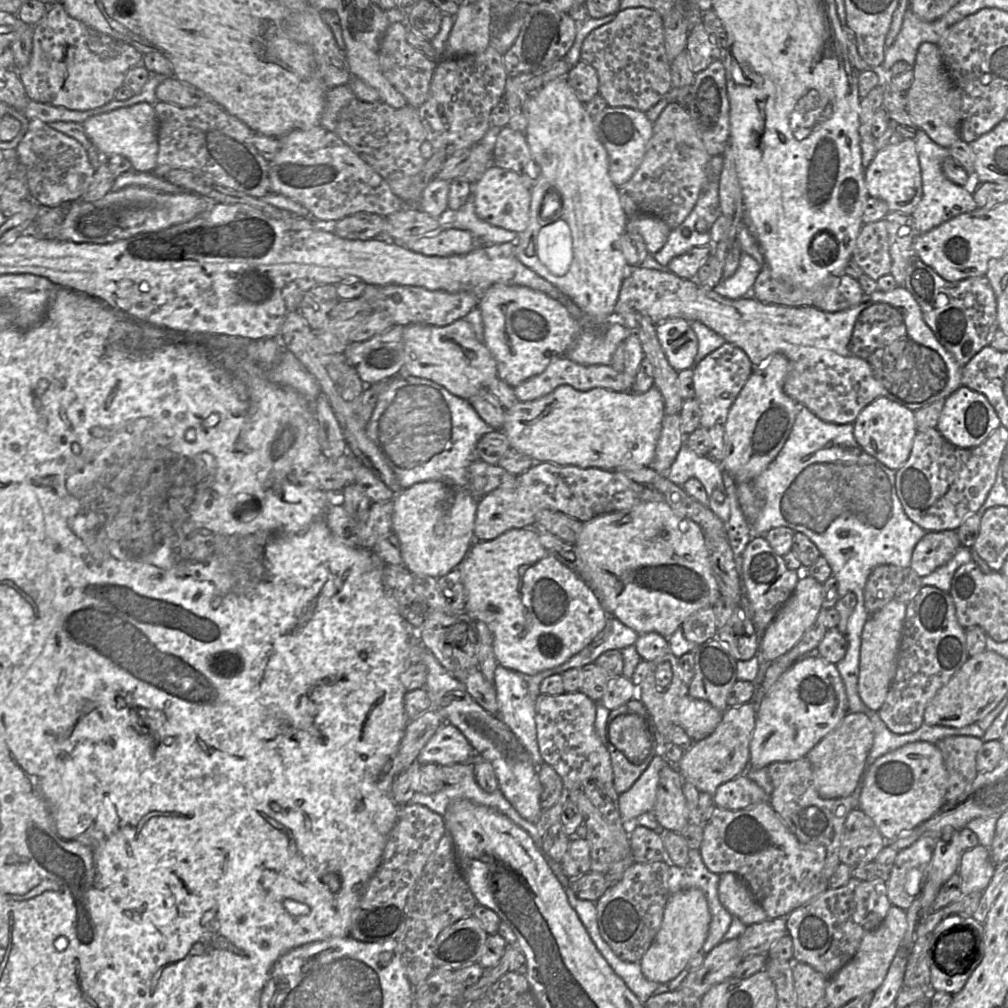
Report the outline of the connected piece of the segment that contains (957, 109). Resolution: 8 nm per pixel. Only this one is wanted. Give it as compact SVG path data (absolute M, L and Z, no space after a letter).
M925 42L919 46L913 72L913 83L906 94L906 110L914 124L925 131L932 141L941 147L950 148L961 138L961 102L939 45Z

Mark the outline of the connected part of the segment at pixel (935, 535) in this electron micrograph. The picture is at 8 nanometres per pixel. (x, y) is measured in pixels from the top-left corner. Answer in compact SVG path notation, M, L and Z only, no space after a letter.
M955 530L929 531L915 545L911 569L925 577L948 562L961 543Z

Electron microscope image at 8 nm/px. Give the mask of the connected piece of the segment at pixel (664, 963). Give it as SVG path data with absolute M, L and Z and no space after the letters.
M690 888L671 894L666 903L660 929L640 960L643 975L664 984L688 967L689 961L702 950L708 935L711 914L704 893Z

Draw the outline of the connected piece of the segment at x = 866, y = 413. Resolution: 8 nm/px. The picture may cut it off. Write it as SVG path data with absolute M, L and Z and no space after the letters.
M886 397L869 403L853 423L854 438L861 448L894 471L909 458L916 433L914 411Z

